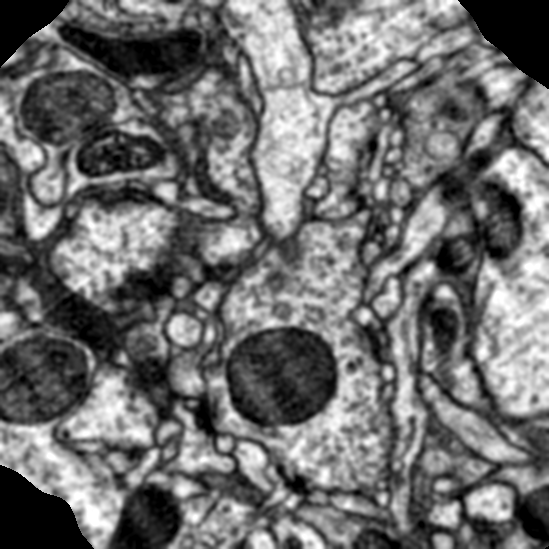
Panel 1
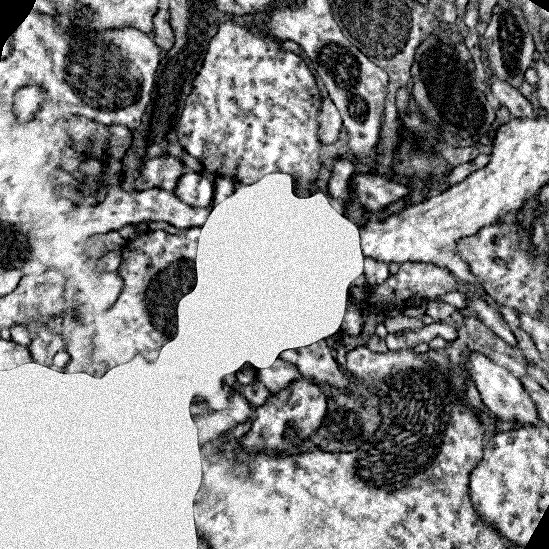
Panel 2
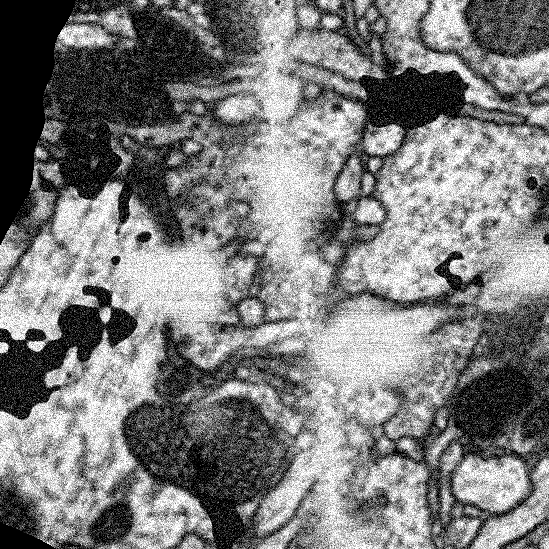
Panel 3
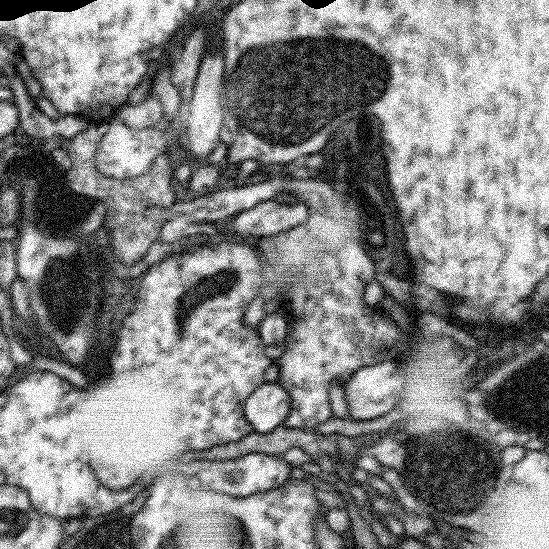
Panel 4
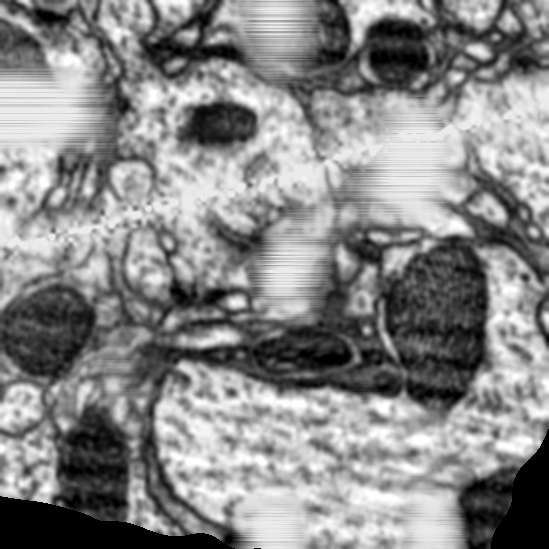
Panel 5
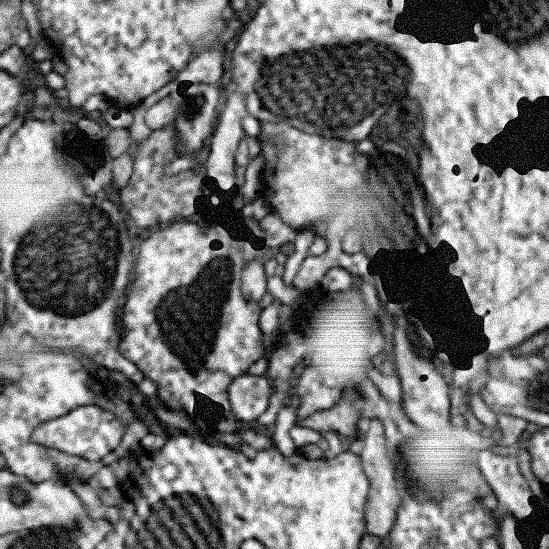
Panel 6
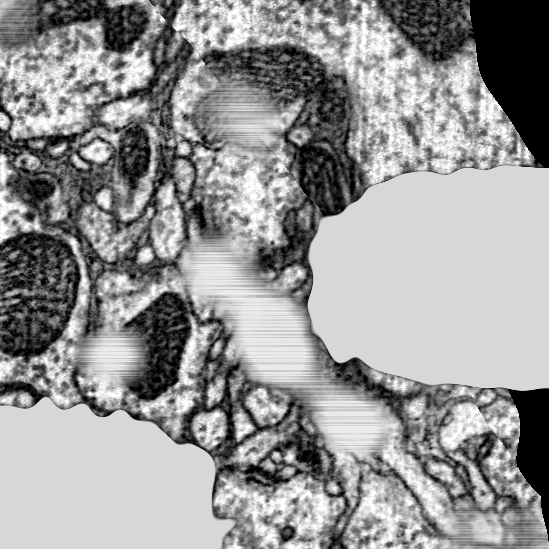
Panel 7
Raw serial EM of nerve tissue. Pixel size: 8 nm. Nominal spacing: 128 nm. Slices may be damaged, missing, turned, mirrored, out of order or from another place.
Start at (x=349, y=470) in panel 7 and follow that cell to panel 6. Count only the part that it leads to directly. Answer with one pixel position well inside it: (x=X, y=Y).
(x=385, y=500)

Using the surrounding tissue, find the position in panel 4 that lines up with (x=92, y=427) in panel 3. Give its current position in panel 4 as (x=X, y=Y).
(x=415, y=52)

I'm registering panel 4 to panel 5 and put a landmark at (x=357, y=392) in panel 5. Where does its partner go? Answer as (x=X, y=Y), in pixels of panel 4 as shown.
(x=390, y=150)

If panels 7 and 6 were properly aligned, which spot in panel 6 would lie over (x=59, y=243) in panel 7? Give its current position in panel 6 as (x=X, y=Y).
(x=113, y=209)

